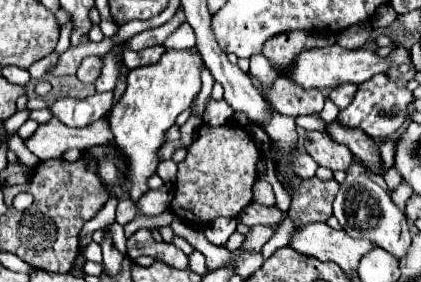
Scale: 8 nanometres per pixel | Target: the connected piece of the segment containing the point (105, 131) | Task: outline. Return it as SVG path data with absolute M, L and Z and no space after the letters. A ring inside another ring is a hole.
M52 118L50 122L38 126L36 134L26 140L26 146L44 162L50 158L60 158L68 148L88 150L109 142L112 142L112 128L108 124L108 118L100 118L86 128L70 128Z

